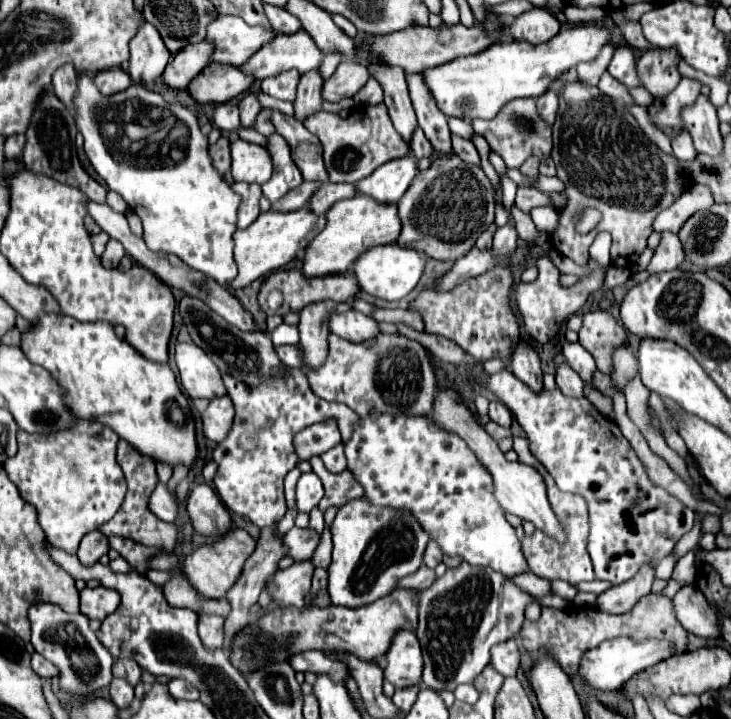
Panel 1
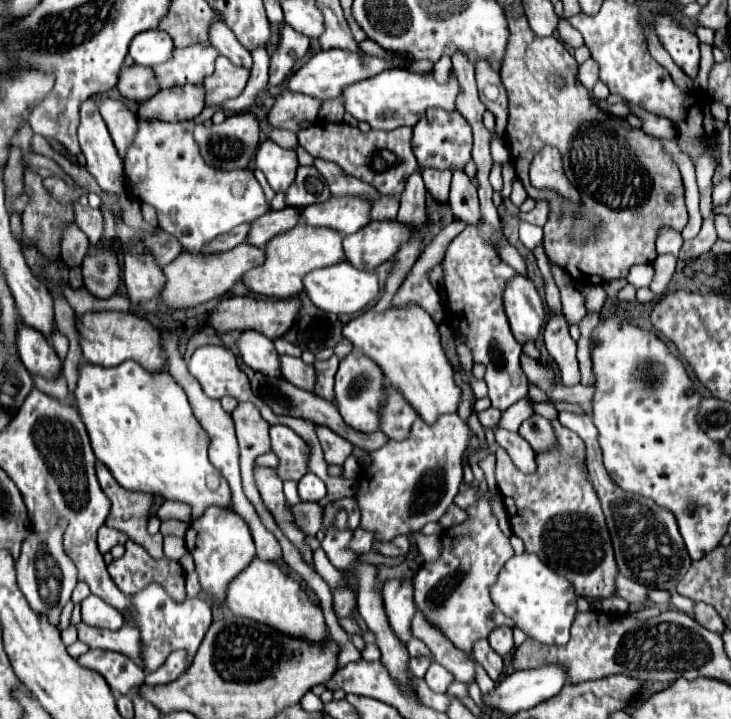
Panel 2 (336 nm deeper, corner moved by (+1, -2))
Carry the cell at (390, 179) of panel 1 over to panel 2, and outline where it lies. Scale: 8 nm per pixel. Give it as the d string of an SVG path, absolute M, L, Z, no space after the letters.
M331 196L327 202L303 208L303 220L311 226L327 226L341 236L349 236L371 222L371 208L365 196Z

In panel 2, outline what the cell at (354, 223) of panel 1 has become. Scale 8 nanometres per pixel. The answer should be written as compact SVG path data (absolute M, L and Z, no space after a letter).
M299 222L295 228L267 242L267 262L263 266L257 266L255 270L249 270L243 276L243 282L253 292L259 292L267 298L285 300L303 292L303 278L311 270L333 266L335 262L341 262L341 260L345 260L345 250L343 250L343 236L337 230L315 228L315 226Z

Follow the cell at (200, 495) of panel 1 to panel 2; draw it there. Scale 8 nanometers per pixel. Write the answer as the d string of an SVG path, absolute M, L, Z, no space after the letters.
M209 506L201 518L189 524L185 534L185 544L191 556L195 558L195 570L199 574L201 586L205 592L223 600L223 590L227 590L227 582L239 574L253 558L255 558L255 544L247 522L231 508Z

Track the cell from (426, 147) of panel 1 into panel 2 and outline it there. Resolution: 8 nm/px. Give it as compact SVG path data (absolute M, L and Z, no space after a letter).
M423 168L423 182L425 182L427 190L429 190L439 202L447 202L449 184L451 184L451 170Z

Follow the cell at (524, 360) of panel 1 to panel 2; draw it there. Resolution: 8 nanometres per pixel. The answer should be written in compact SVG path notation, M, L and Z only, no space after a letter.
M527 276L515 278L515 282L507 286L507 294L503 296L515 340L521 346L525 346L527 342L535 342L547 320L547 310L541 294L533 286L533 280Z

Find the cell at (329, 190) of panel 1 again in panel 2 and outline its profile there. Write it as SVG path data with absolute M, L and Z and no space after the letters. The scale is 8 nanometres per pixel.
M283 208L283 210L269 210L267 214L263 214L261 218L257 218L251 224L251 234L247 236L247 242L251 242L253 246L265 246L271 238L275 238L281 232L291 230L297 220L301 218L301 210L299 208Z

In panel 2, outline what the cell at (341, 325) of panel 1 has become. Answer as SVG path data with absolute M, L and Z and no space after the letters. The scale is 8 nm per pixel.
M419 306L391 308L381 314L363 312L343 326L343 336L383 370L385 378L407 398L427 424L435 424L439 416L459 410L463 392L453 380L453 368L439 344L435 322L425 310L419 310Z

